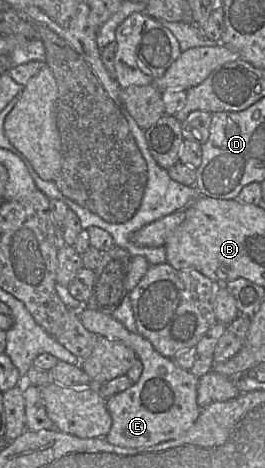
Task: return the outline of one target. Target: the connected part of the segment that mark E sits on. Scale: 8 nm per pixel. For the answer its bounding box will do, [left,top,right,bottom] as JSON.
[78,305,201,447]

